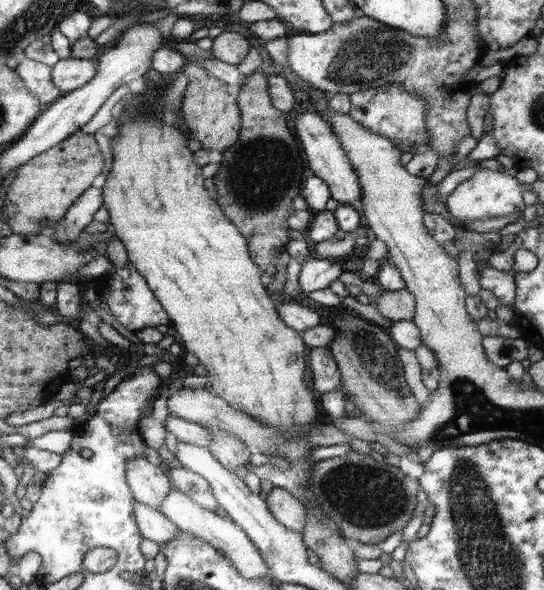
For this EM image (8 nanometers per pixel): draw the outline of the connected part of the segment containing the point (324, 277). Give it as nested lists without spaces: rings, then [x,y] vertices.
[[[308,257],[302,262],[298,285],[304,293],[328,289],[332,281],[336,281],[342,272],[343,266],[338,260]]]

